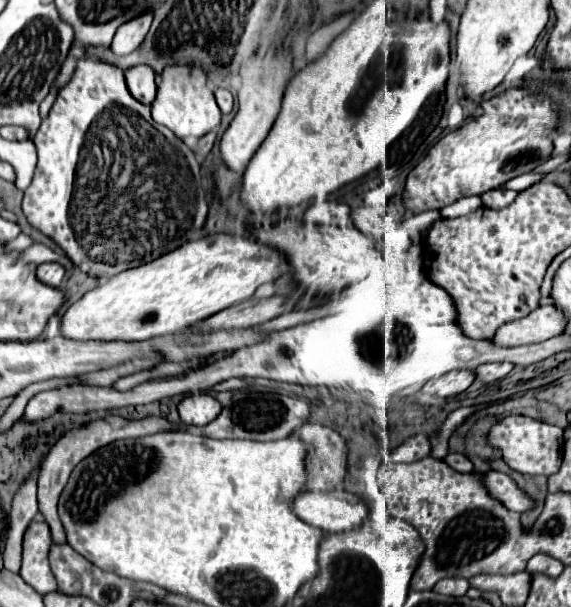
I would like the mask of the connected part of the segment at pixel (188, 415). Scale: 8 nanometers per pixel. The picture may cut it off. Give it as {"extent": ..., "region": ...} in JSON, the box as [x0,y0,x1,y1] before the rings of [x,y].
{"extent":[179,392,223,426],"region":[[[199,392],[199,394],[185,396],[179,402],[179,416],[181,416],[181,422],[189,426],[205,426],[219,416],[221,408],[223,406],[219,404],[219,400],[215,400],[205,392]]]}

